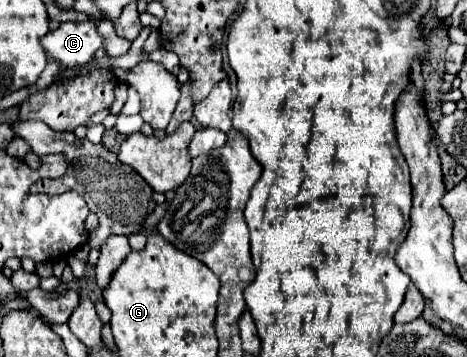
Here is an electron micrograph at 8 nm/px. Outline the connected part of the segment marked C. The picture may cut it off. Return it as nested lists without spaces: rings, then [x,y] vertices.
[[[93,19],[65,21],[55,31],[49,31],[41,45],[51,59],[57,59],[65,69],[73,69],[93,59],[95,51],[103,45],[103,37]]]

